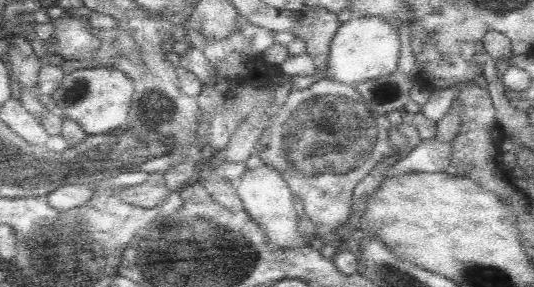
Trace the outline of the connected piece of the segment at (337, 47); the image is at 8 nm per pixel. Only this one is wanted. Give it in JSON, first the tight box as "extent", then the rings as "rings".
{"extent":[329,17,401,87],"rings":[[[353,17],[347,23],[341,23],[329,53],[329,73],[341,83],[355,87],[355,83],[375,79],[375,77],[389,77],[397,71],[401,51],[399,29],[389,19],[379,17]]]}

